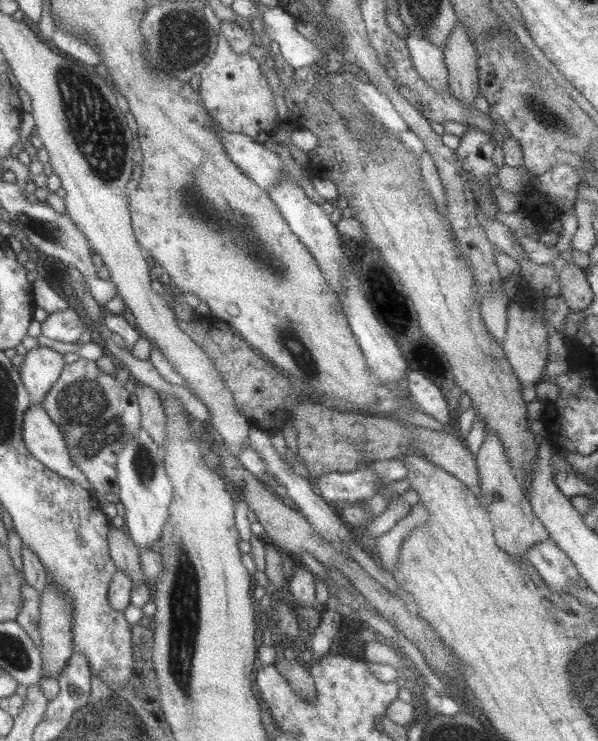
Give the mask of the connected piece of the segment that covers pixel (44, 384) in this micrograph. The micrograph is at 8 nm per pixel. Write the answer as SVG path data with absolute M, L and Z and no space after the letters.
M38 346L23 356L20 374L32 398L32 404L42 406L42 399L58 380L64 368L64 356L48 346Z

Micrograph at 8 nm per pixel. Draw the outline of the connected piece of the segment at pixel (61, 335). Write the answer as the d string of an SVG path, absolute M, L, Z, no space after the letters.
M72 308L45 313L41 326L43 336L62 343L78 343L80 335L87 331L84 320Z

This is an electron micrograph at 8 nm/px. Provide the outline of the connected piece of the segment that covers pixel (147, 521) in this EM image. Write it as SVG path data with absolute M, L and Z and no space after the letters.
M140 428L131 441L123 447L117 456L117 483L126 519L124 529L139 548L152 548L154 542L160 542L162 529L170 516L169 506L174 498L174 487L165 469L164 452L153 438Z

